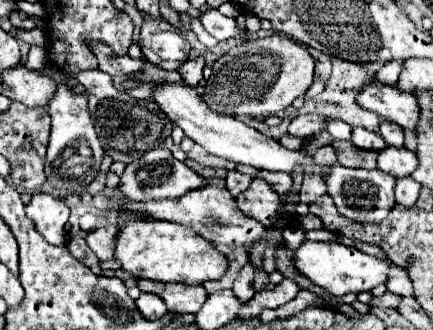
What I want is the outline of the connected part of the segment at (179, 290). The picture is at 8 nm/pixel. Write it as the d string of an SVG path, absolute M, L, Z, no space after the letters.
M137 280L137 286L141 292L151 292L157 294L165 304L169 312L185 314L185 312L197 312L203 302L207 300L205 288L199 286L189 286L189 284L155 284L151 280Z

